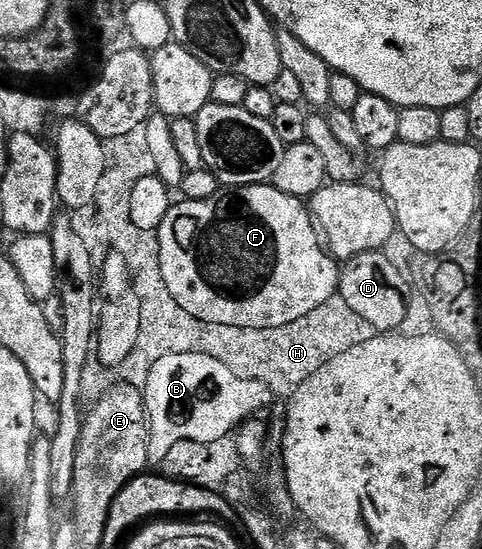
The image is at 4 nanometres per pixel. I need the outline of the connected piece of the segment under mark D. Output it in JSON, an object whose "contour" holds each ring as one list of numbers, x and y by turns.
{"contour":[[383,251,363,253,343,262,338,295,346,299,346,307,351,307,363,324,365,321,372,328,369,330,377,334,395,333,405,328,404,320,408,317,408,301,404,298,407,285,409,278,386,259]]}

